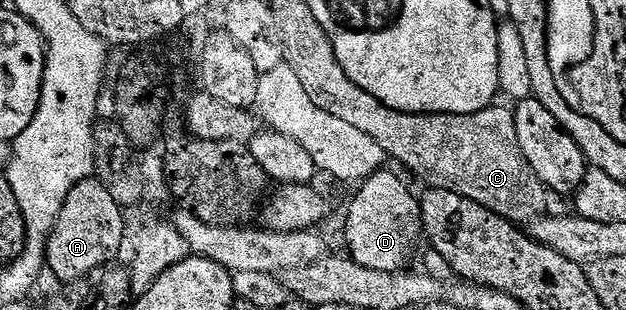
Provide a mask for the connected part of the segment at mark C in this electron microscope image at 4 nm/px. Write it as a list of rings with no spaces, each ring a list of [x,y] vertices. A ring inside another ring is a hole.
[[[345,80],[339,88],[351,100],[349,118],[345,119],[345,124],[353,124],[353,128],[365,132],[365,136],[373,136],[373,140],[377,140],[377,144],[381,144],[387,153],[388,159],[396,158],[405,169],[412,170],[424,182],[424,187],[457,192],[457,196],[465,196],[516,224],[530,224],[548,213],[549,191],[531,171],[531,165],[525,160],[525,152],[521,152],[515,116],[508,107],[506,110],[500,104],[492,104],[472,114],[410,114],[389,108],[381,100],[369,96],[369,92],[357,88],[353,80]]]

